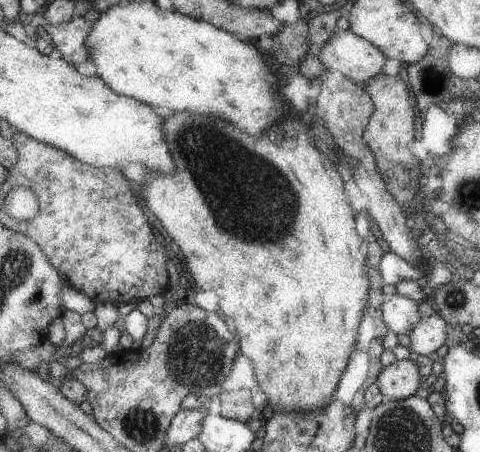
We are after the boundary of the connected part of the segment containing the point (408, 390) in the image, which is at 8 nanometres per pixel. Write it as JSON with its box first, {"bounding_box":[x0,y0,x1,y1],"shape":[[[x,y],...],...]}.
{"bounding_box":[376,359,421,401],"shape":[[[396,359],[380,371],[376,382],[385,400],[390,401],[416,396],[421,379],[420,369],[414,361]]]}

